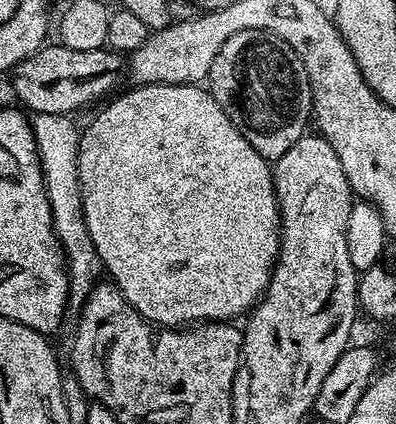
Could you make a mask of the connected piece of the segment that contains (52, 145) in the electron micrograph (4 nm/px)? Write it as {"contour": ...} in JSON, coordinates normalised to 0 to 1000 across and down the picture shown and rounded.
{"contour":[[[91,267],[81,276],[83,314],[93,337],[93,370],[104,384],[104,408],[114,422],[119,467],[129,476],[129,514],[139,533],[139,552],[154,573],[164,601],[164,625],[174,649],[174,691],[164,724],[162,762],[192,767],[205,748],[205,724],[220,712],[260,651],[255,611],[240,590],[240,571],[230,571],[230,552],[220,552],[220,524],[210,505],[205,441],[199,439],[199,335],[205,311],[182,271]]]}

